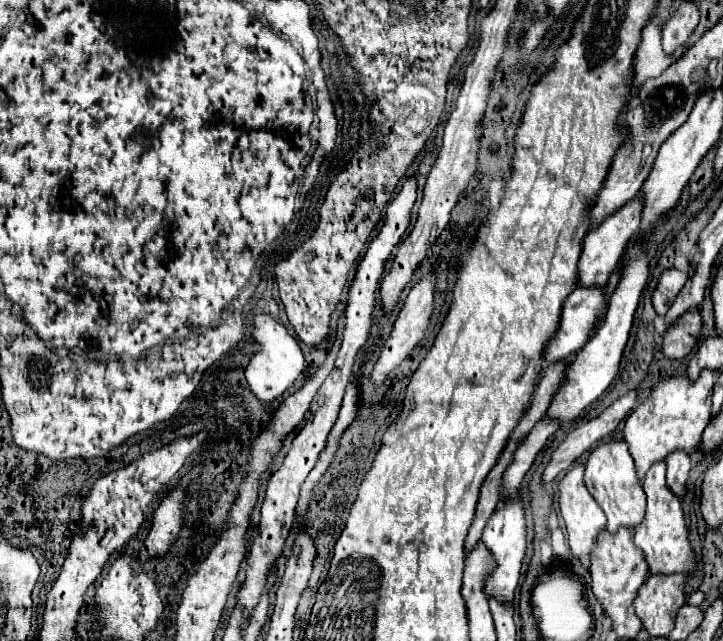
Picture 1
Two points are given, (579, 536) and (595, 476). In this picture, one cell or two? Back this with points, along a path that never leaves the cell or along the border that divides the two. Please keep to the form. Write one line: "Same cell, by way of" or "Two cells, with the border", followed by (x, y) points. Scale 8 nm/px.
Two cells, with the border (585, 467), (584, 483), (590, 495), (592, 495), (596, 503), (606, 514), (606, 530)

